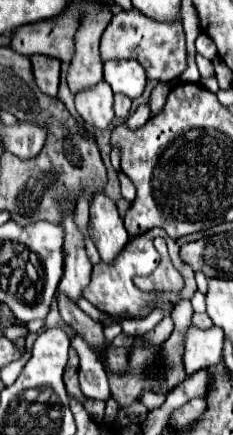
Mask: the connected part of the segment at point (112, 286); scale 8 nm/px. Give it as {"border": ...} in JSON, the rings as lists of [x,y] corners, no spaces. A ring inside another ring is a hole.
{"border":[[[152,229],[152,231],[144,233],[144,235],[132,237],[130,243],[124,247],[124,251],[116,257],[116,261],[114,261],[112,265],[100,261],[100,263],[94,267],[94,271],[92,271],[92,281],[90,281],[90,285],[86,287],[84,297],[86,297],[96,309],[100,309],[100,311],[104,311],[104,313],[124,315],[126,319],[144,319],[144,317],[152,311],[152,305],[154,305],[154,303],[172,303],[172,305],[176,305],[176,303],[182,301],[182,299],[190,299],[194,293],[196,293],[194,271],[192,271],[192,267],[188,267],[188,265],[178,257],[178,245],[176,245],[176,241],[170,239],[164,229]],[[154,237],[164,237],[164,239],[166,239],[168,249],[170,249],[170,259],[174,261],[174,267],[176,267],[180,273],[184,273],[186,287],[184,287],[184,291],[180,291],[178,295],[176,295],[176,293],[144,293],[144,291],[140,291],[140,289],[134,285],[134,281],[132,281],[132,277],[136,277],[136,275],[150,275],[150,273],[154,271],[154,265],[158,263],[158,251],[154,249],[154,243],[152,243]]]}

